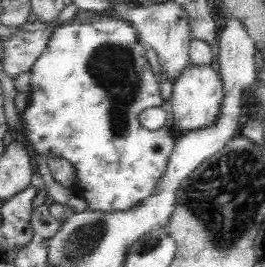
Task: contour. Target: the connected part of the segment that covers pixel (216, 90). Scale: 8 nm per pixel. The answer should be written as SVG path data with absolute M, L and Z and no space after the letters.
M190 65L183 70L178 81L173 85L173 93L169 99L172 104L174 124L182 132L200 131L214 127L220 119L224 101L224 86L215 65Z

